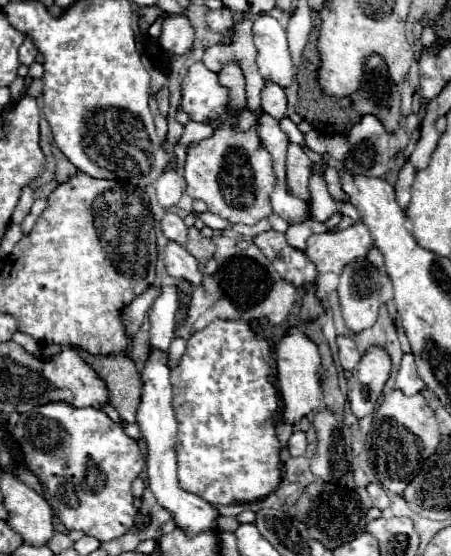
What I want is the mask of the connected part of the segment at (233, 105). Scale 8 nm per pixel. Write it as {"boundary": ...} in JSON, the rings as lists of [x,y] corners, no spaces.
{"boundary":[[[232,61],[224,65],[218,77],[220,85],[228,87],[230,101],[224,107],[224,111],[216,115],[216,119],[206,121],[210,127],[214,127],[212,137],[192,143],[188,147],[184,167],[184,177],[188,183],[186,191],[192,199],[204,201],[210,213],[226,219],[228,223],[254,225],[272,213],[270,193],[276,187],[276,171],[272,167],[272,157],[268,155],[268,151],[264,151],[264,145],[260,143],[256,131],[258,125],[254,123],[248,131],[236,129],[240,113],[246,111],[246,81],[244,71],[240,71],[240,63]]]}

